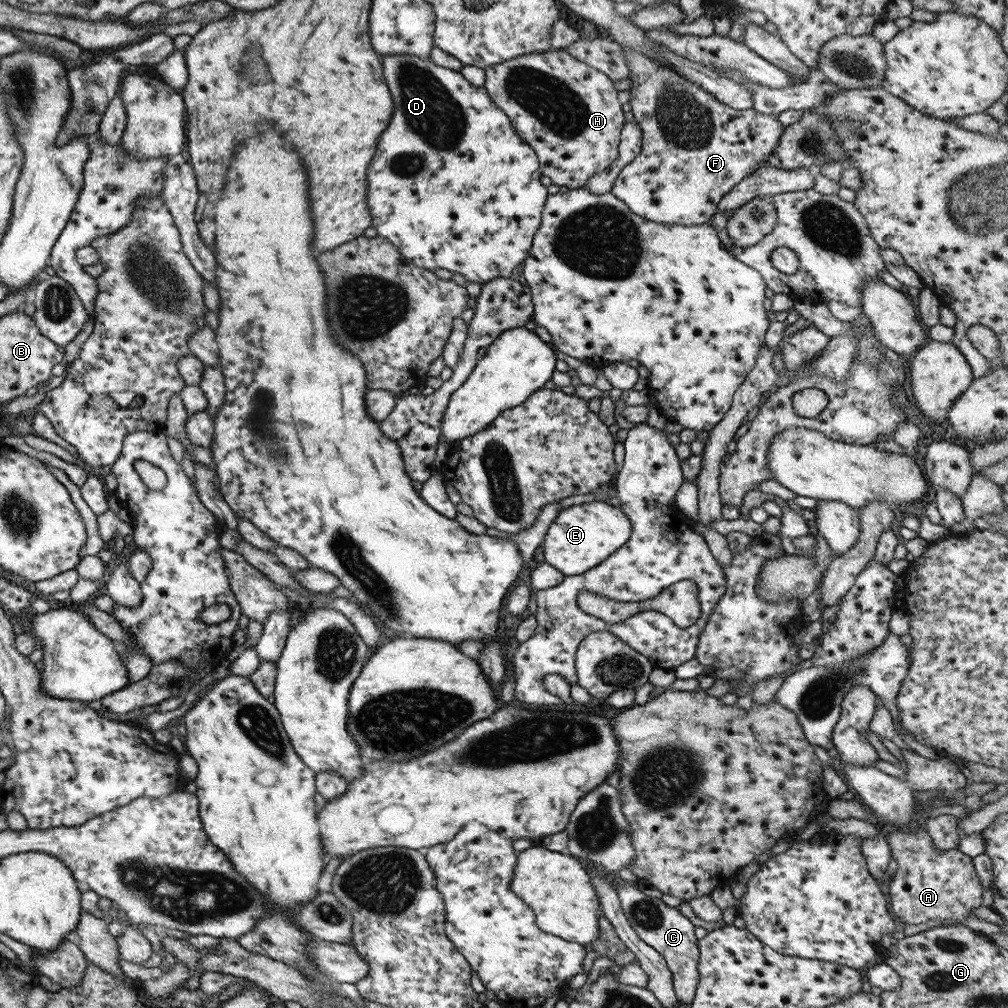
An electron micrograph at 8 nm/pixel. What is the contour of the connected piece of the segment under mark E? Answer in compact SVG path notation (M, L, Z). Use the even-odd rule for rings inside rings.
M593 500L560 510L546 530L541 552L544 561L564 576L583 574L613 554L631 533L631 523L622 510L606 501Z

